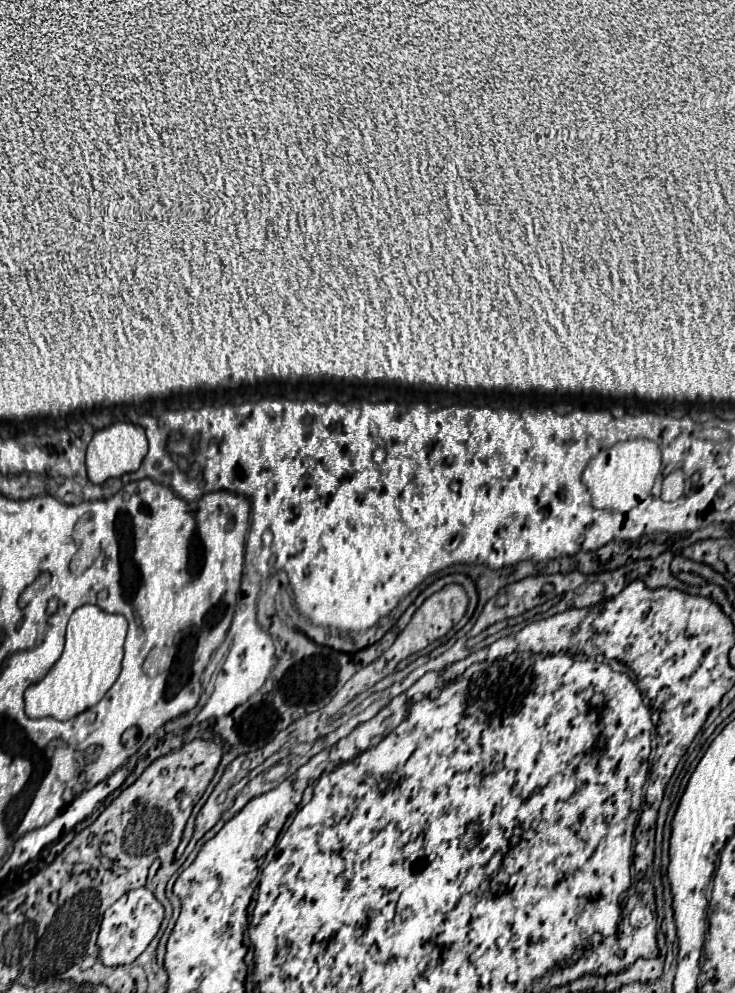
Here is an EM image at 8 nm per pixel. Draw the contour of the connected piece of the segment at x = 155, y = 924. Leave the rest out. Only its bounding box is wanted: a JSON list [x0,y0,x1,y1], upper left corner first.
[98,888,164,966]

